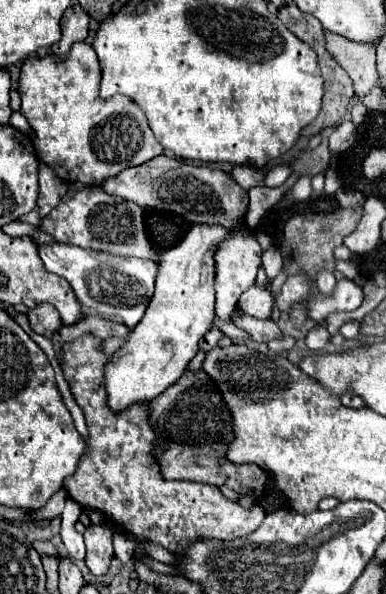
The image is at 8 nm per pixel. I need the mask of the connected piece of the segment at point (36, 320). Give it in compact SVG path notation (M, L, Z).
M38 304L36 308L30 308L26 316L32 330L46 338L52 338L52 334L62 326L58 312L50 304Z

